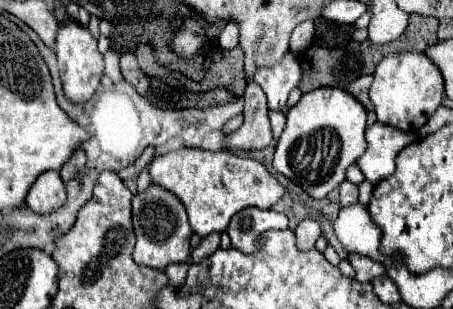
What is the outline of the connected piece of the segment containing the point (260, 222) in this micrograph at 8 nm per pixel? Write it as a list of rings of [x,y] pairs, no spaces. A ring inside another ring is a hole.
[[[248,207],[236,213],[230,221],[230,239],[232,247],[250,253],[256,251],[254,241],[258,235],[270,231],[270,229],[288,229],[288,217],[284,213],[278,213],[274,209],[258,209]]]

